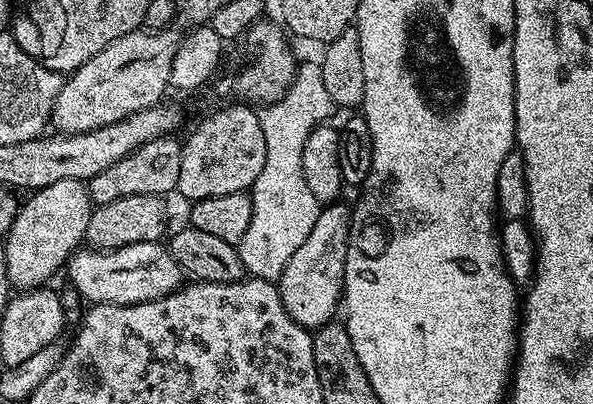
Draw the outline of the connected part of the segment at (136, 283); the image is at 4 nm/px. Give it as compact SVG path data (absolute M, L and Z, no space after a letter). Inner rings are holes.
M156 241L132 243L119 249L82 247L68 262L70 281L79 298L96 305L135 305L175 293L183 284L184 272L165 244Z

